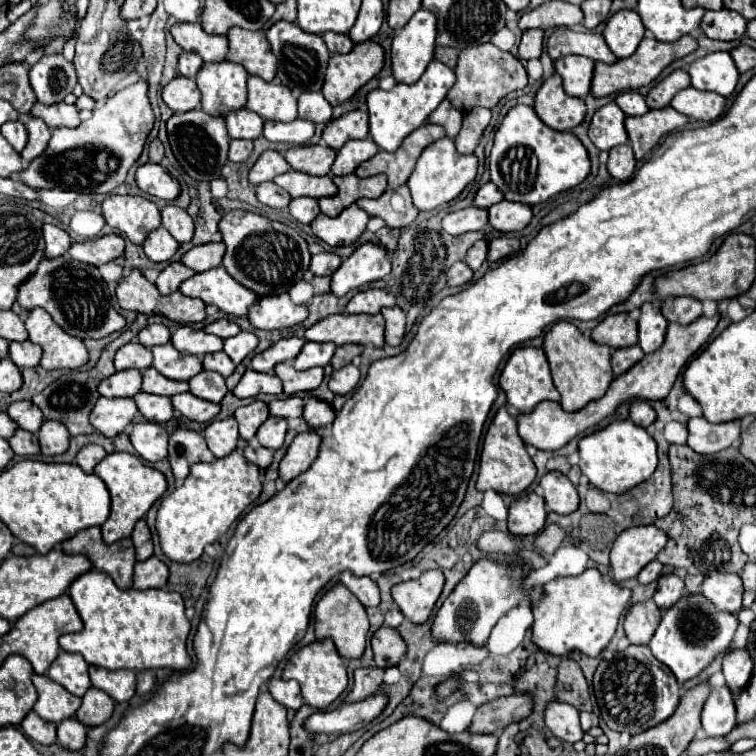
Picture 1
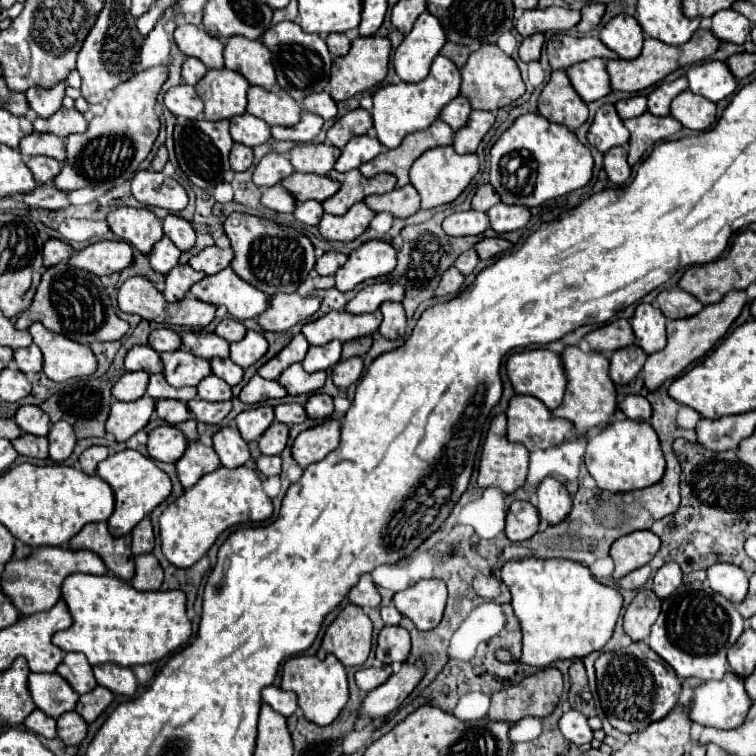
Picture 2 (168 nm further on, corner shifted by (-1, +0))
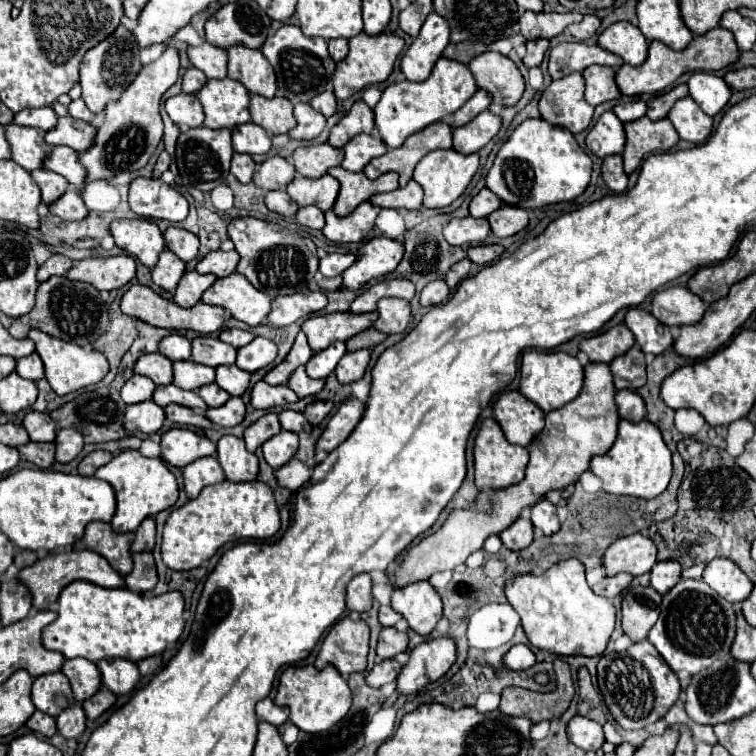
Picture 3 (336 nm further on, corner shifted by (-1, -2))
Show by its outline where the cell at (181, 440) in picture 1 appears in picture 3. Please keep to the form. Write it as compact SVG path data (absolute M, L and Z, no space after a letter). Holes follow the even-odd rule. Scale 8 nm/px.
M214 455L196 459L194 463L184 467L184 489L188 493L188 499L198 497L204 487L214 485L214 483L222 483L224 479L226 479L224 471Z

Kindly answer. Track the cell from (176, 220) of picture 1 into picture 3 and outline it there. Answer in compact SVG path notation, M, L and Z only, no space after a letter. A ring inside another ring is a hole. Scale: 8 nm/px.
M170 227L164 233L166 239L166 247L178 255L182 261L192 261L198 257L198 237L186 229L178 229L178 227Z

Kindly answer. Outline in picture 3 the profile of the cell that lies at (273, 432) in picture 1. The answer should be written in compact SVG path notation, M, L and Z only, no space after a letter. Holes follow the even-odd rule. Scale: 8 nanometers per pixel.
M282 429L278 435L274 435L274 439L268 439L268 443L264 443L262 451L264 451L266 463L272 469L278 469L296 455L296 451L298 451L298 435Z

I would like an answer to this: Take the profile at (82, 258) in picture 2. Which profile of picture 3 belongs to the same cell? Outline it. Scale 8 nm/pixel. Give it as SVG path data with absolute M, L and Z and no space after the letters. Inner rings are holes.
M130 255L118 257L88 257L78 261L70 271L68 279L90 283L98 291L122 289L130 283L136 273L136 263Z

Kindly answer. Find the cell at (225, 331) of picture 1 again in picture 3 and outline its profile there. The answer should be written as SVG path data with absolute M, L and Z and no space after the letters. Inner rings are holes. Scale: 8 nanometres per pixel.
M224 329L222 335L220 335L220 339L222 339L224 343L234 345L234 347L238 349L238 347L248 345L248 343L254 339L254 335L252 335L250 331L244 331L244 329Z

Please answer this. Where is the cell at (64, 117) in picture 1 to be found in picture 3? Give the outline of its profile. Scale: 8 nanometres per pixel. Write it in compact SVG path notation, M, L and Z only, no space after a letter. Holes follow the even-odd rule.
M66 115L58 117L58 125L52 131L48 131L44 139L48 145L68 145L74 151L84 153L94 145L94 135L96 127Z

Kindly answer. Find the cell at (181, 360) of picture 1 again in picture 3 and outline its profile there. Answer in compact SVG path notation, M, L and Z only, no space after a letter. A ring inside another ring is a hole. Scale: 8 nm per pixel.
M176 361L174 363L174 385L182 389L200 389L208 383L214 383L216 369L196 363L196 361Z

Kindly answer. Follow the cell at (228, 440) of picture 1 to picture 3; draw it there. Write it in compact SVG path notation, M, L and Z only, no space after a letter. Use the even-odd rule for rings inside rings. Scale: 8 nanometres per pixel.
M224 435L218 441L218 461L224 475L232 483L254 481L258 477L258 457L246 451L244 441L234 435Z

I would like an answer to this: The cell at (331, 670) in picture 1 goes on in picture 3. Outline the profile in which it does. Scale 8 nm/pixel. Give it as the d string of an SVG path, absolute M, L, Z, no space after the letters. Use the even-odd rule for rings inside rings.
M314 665L288 667L280 677L280 687L274 699L276 705L290 709L290 721L304 733L322 733L336 725L352 705L352 693L346 679L336 671L334 665L326 665L318 671Z

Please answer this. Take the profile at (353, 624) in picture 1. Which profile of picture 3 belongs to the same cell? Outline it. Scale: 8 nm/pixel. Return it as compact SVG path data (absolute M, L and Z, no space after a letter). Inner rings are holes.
M340 619L322 641L314 667L322 669L326 665L334 665L344 677L366 671L368 637L370 629L362 619Z

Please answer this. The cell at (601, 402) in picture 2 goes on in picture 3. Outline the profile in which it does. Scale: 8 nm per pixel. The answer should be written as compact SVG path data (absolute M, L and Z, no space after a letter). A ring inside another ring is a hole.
M588 363L584 367L584 389L582 393L566 403L560 409L554 409L546 415L546 427L548 433L546 451L540 453L536 447L532 449L530 463L526 469L526 477L518 485L510 485L506 489L498 491L480 491L476 501L464 509L454 509L444 525L424 537L418 545L406 551L404 561L394 571L394 587L406 587L416 581L426 581L434 573L454 569L456 565L464 563L466 557L478 549L482 549L484 541L490 535L502 533L514 519L520 517L520 511L524 507L532 507L542 499L548 491L562 491L568 485L576 483L584 471L590 467L590 459L594 455L606 453L616 439L616 427L618 427L618 411L614 403L616 389L612 385L612 373L606 363Z

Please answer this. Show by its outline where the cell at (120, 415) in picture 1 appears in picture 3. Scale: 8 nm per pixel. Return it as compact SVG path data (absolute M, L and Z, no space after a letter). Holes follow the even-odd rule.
M144 401L138 405L128 405L124 415L124 427L136 435L152 435L162 429L164 425L164 409L158 407L154 401Z

